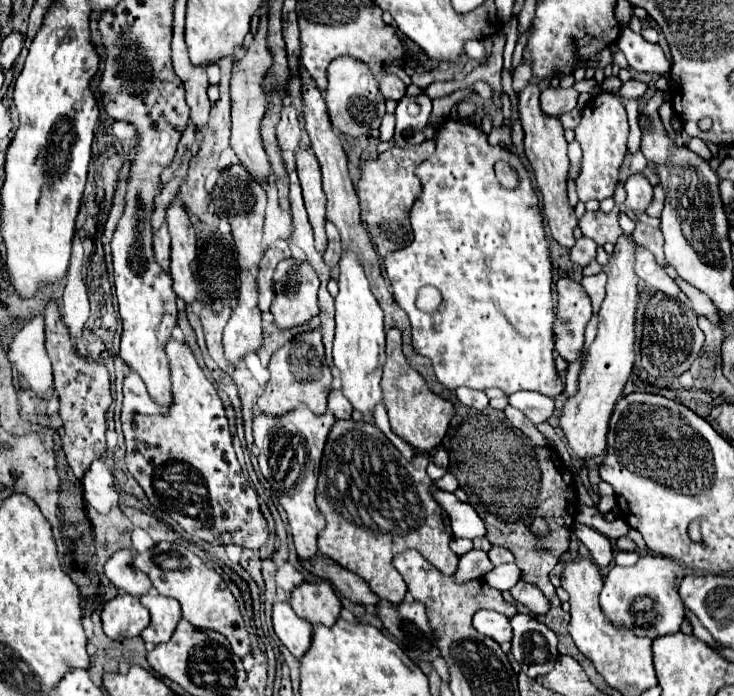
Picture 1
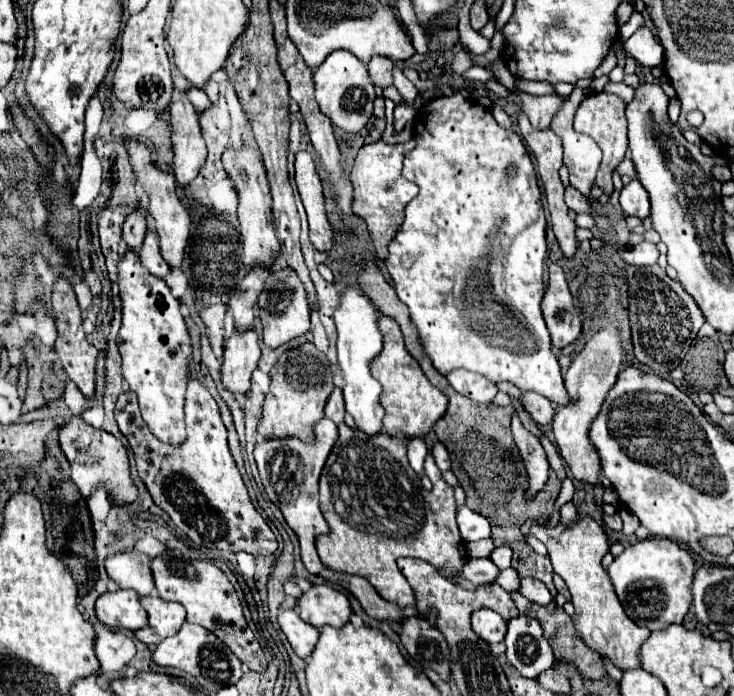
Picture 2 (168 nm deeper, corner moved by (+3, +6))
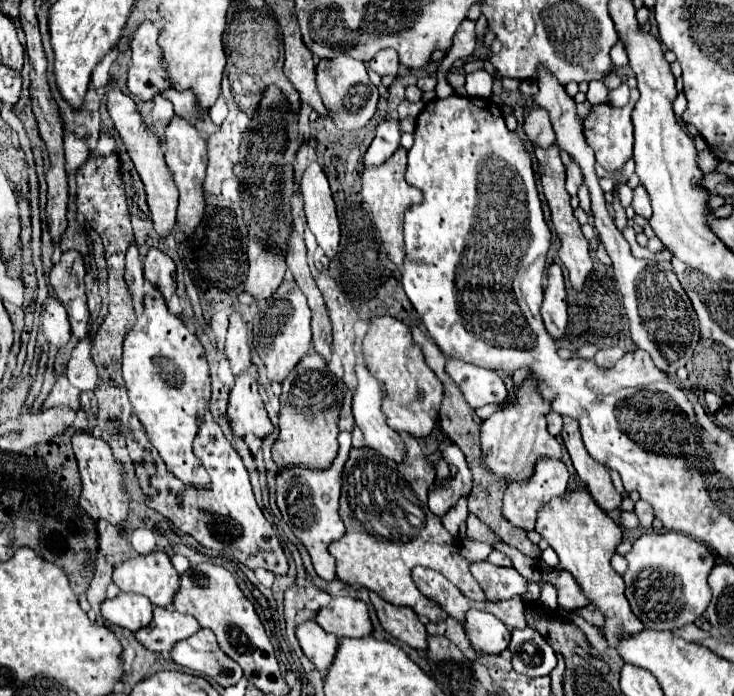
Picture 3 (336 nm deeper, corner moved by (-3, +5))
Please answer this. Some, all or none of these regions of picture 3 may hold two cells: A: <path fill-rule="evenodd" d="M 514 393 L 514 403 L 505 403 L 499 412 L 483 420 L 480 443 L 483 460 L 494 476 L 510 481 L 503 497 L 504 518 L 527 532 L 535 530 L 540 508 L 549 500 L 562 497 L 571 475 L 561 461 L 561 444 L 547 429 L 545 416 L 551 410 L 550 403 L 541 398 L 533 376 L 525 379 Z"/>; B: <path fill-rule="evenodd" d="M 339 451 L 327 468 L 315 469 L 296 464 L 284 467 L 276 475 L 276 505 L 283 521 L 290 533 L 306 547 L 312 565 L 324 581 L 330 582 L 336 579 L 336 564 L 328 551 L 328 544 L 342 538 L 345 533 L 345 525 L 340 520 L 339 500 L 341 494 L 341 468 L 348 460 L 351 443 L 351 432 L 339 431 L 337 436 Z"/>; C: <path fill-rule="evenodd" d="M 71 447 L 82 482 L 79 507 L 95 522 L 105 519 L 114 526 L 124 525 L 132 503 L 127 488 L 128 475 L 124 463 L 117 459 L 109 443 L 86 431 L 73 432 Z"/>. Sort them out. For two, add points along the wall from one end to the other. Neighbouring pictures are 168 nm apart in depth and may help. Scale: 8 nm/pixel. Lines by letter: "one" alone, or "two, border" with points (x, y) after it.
A: two, border (560, 460), (555, 457), (541, 456), (533, 463), (530, 474), (524, 480), (510, 481)
B: one
C: one

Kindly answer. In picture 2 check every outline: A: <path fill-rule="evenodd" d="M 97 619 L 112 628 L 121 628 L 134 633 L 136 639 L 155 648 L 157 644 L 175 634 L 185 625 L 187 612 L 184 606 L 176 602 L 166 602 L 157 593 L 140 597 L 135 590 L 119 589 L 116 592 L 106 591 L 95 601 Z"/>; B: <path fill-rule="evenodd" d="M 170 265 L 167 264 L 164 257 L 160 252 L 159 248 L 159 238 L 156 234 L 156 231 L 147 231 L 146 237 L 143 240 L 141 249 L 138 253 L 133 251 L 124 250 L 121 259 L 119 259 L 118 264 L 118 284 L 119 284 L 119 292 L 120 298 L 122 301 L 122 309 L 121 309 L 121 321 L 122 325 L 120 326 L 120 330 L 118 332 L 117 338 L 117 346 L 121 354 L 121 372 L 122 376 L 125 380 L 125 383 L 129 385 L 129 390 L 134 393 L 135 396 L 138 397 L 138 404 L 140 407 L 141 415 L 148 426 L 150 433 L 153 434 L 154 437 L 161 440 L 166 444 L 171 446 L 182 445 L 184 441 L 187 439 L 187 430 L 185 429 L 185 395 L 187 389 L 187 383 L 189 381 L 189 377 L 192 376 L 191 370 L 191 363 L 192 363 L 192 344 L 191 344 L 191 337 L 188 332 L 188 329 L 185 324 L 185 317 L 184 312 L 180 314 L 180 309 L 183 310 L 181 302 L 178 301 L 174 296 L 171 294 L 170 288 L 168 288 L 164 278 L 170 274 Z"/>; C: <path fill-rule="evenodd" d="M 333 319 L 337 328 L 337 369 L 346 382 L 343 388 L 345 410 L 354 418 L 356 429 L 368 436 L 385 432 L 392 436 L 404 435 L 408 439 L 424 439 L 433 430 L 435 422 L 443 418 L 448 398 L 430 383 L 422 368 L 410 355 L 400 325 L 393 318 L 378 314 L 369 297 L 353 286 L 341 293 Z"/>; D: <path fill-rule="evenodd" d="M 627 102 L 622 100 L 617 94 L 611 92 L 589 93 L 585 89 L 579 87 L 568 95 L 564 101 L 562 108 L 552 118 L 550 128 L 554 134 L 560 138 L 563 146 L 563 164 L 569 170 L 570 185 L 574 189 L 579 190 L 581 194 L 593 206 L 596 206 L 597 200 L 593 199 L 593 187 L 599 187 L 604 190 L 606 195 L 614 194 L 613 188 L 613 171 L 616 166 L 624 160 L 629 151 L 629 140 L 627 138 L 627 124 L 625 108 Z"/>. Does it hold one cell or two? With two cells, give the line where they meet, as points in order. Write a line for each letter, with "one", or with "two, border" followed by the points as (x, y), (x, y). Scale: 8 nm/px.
A: two, border (141, 597), (140, 602), (147, 614), (147, 622), (133, 632)
B: two, border (137, 253), (139, 261), (153, 275), (162, 279)
C: two, border (379, 314), (377, 327), (382, 346), (370, 362), (369, 371), (381, 385), (384, 431)
D: two, border (588, 92), (575, 109), (572, 125), (578, 132), (588, 135), (601, 151), (595, 186)

